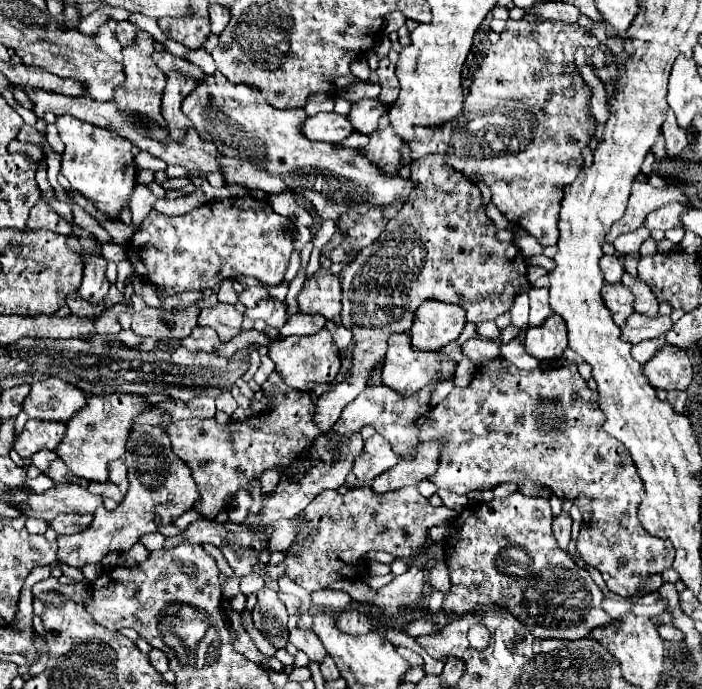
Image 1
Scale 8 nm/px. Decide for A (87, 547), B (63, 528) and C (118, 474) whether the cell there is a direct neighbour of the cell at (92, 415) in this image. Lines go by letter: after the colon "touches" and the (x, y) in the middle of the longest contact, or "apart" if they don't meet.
A: touches (126, 440)
B: apart
C: touches (109, 463)

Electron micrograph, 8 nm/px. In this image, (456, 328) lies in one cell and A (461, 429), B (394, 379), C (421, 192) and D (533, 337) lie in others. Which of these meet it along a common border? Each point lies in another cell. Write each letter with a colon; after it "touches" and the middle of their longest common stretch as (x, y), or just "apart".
A: apart
B: touches (420, 350)
C: touches (437, 301)
D: apart

